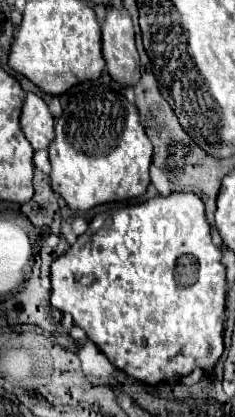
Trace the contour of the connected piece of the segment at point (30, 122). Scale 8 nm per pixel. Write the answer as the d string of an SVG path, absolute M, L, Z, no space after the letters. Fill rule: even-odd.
M27 94L25 98L23 114L21 114L21 128L23 128L25 138L31 142L33 150L49 148L49 144L55 138L53 116L47 104L35 94Z

